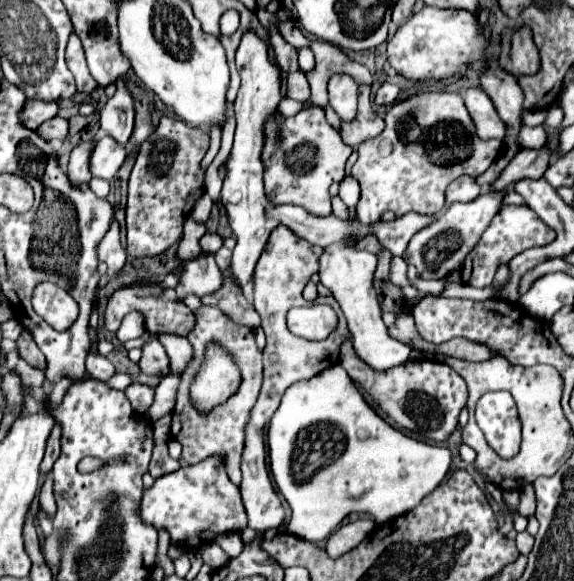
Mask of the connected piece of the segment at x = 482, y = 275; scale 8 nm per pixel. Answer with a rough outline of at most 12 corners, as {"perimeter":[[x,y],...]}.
{"perimeter":[[504,205],[462,265],[472,287],[492,283],[518,253],[556,233],[526,205]]}

